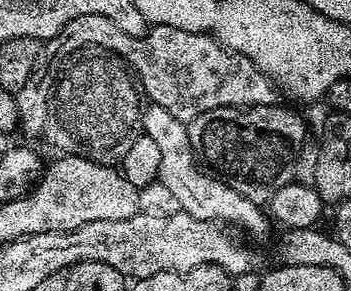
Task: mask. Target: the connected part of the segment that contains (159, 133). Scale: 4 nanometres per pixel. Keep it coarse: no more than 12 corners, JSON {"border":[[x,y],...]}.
{"border":[[154,104],[141,130],[182,213],[267,230],[264,207],[204,169],[188,123]]}

